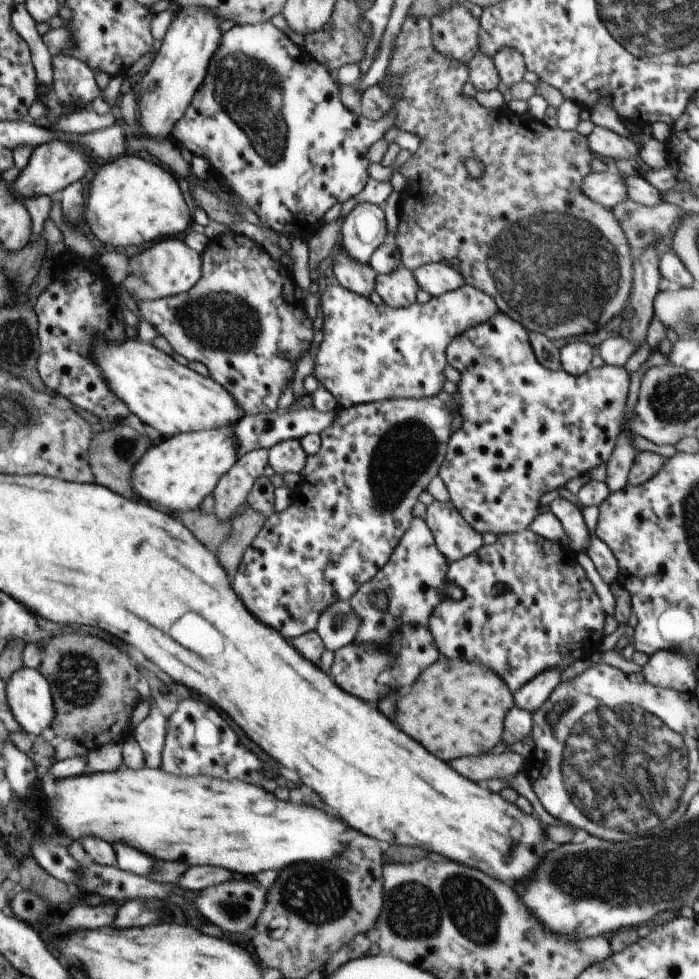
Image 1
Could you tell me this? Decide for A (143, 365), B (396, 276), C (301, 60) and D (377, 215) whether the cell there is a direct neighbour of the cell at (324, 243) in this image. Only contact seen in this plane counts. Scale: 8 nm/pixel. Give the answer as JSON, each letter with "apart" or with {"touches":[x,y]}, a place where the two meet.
{"A":"apart","B":"apart","C":{"touches":[314,232]},"D":{"touches":[341,227]}}

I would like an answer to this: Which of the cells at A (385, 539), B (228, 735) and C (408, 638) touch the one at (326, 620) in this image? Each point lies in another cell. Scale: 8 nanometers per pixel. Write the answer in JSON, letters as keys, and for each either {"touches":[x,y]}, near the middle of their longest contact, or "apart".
{"A":{"touches":[327,608]},"B":"apart","C":{"touches":[345,645]}}

